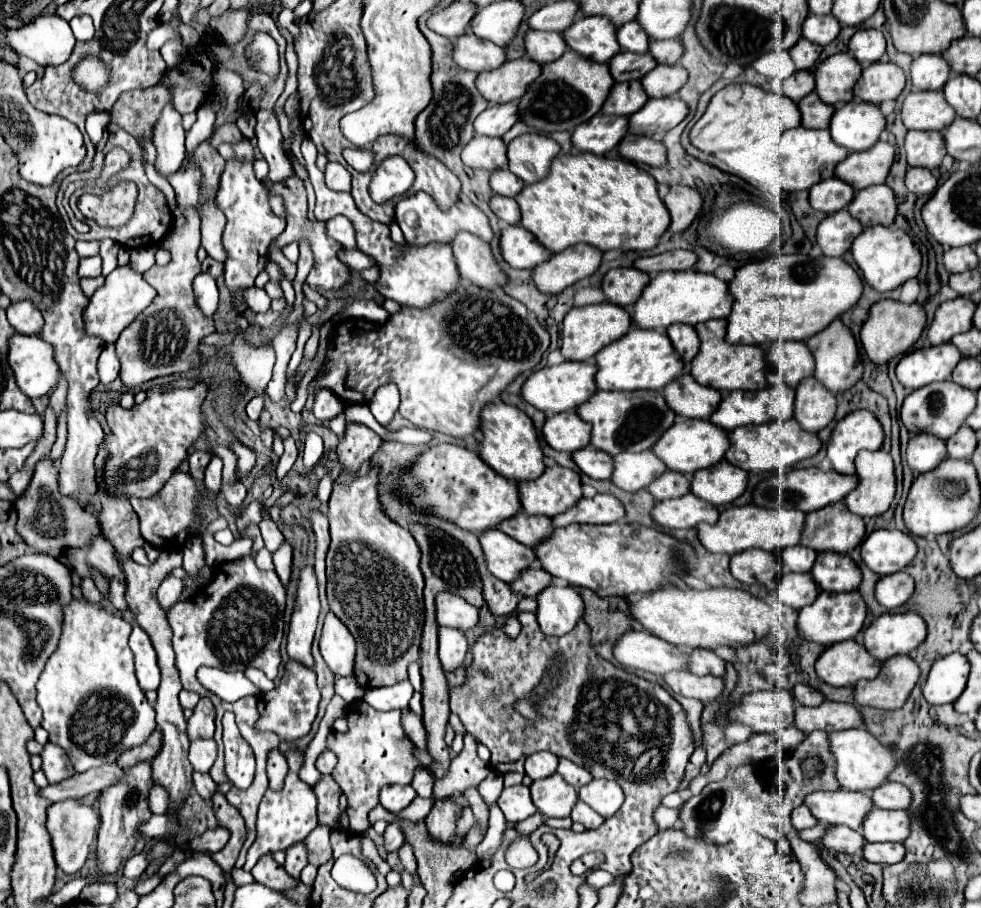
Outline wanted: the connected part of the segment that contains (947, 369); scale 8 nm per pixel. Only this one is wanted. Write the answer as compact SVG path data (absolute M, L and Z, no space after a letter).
M950 342L942 346L928 346L906 354L896 366L896 376L904 388L912 392L930 382L950 378L960 358L960 350Z

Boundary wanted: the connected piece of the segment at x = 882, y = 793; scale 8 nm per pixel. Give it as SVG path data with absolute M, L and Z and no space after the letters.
M886 782L882 784L882 788L872 790L872 800L876 808L908 808L912 802L912 792L900 782Z

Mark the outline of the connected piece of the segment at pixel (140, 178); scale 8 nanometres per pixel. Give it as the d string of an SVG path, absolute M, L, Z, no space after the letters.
M108 128L108 136L106 136L106 140L104 140L102 146L110 148L110 146L116 146L116 144L122 146L122 148L126 148L126 150L132 154L132 164L130 164L124 172L120 172L120 174L116 174L112 177L108 181L108 184L117 184L125 179L130 179L132 182L136 182L136 186L138 186L138 200L136 200L136 206L134 206L134 214L132 214L132 218L130 218L124 226L118 226L118 228L104 228L104 226L98 226L94 220L85 218L84 214L82 214L82 212L78 210L78 206L76 206L78 198L82 196L82 190L76 190L76 192L70 196L70 208L74 210L74 214L78 220L90 224L90 232L84 234L84 240L112 238L114 242L124 244L124 246L134 246L134 244L138 244L140 240L146 240L146 244L158 244L158 242L170 232L170 228L172 228L172 214L170 214L170 210L168 210L166 196L164 196L164 194L162 194L162 192L160 192L160 190L158 190L158 188L146 178L144 158L142 158L142 150L140 150L140 146L136 144L136 138L130 136L130 134L128 134L126 130L122 130L122 128Z

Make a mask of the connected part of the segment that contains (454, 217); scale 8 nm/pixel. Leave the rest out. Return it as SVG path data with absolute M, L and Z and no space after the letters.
M419 191L412 196L402 198L398 204L396 204L396 222L400 224L402 232L404 232L404 238L414 244L414 246L426 246L426 244L432 244L432 242L438 242L438 244L452 244L454 236L458 232L470 232L474 236L478 236L480 240L484 240L486 244L490 244L492 240L492 228L488 224L488 218L486 214L470 204L466 198L460 200L456 204L456 208L452 208L450 212L440 212L440 208L434 204L434 200L430 198L430 195L425 192Z

